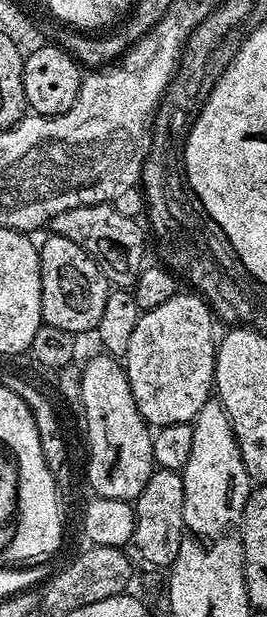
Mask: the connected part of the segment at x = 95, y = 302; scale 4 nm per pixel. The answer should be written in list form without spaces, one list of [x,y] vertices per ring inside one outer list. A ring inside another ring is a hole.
[[[55,235],[44,245],[38,246],[39,270],[41,271],[41,311],[44,322],[53,327],[61,327],[62,331],[69,331],[82,335],[98,330],[101,310],[105,308],[105,299],[109,292],[107,276],[99,270],[97,263],[62,235]]]

